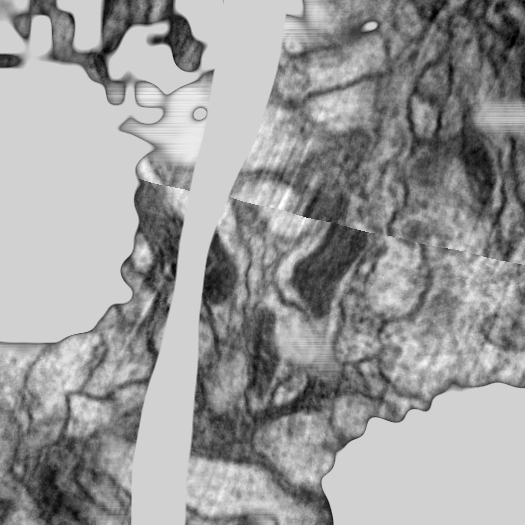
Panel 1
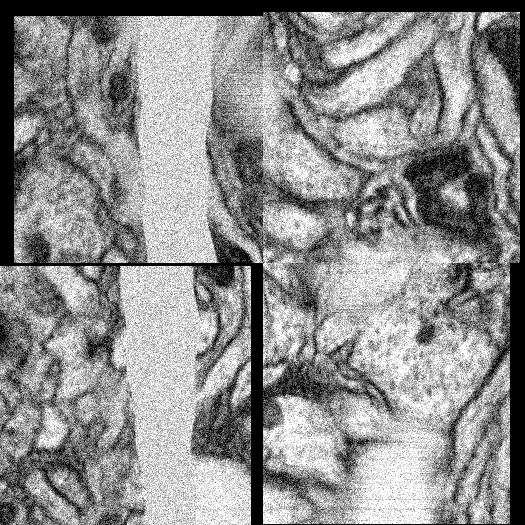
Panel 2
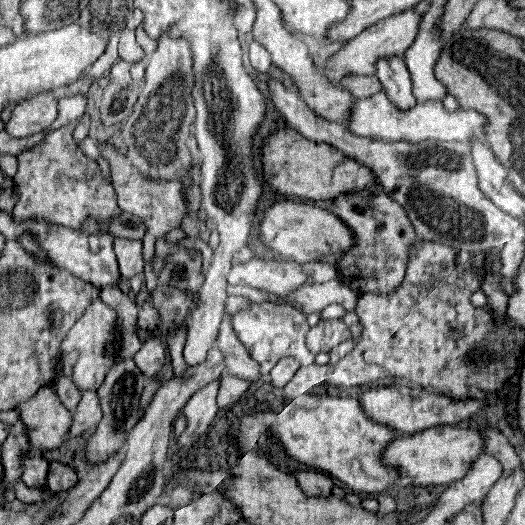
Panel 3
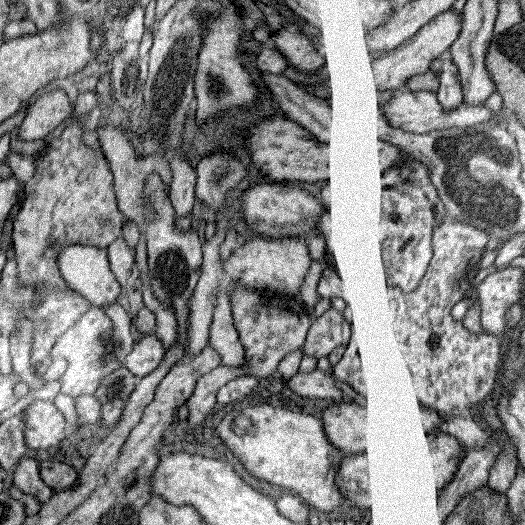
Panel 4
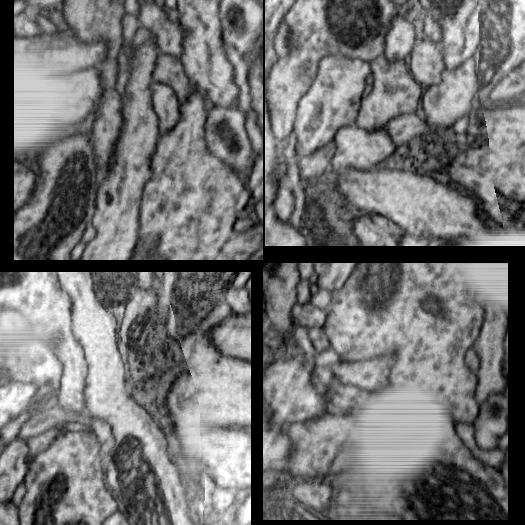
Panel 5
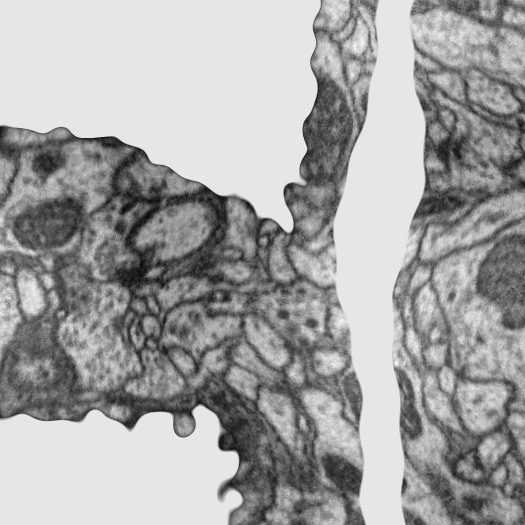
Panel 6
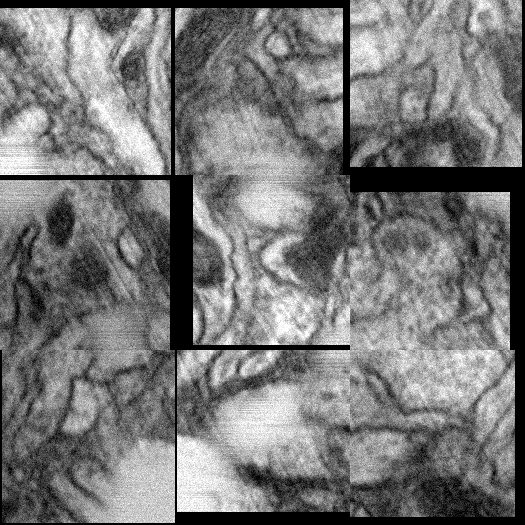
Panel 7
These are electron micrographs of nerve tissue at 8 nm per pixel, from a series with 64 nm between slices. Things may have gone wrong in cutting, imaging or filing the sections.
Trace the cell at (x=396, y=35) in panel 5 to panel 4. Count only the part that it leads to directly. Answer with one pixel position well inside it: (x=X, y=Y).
(x=86, y=270)

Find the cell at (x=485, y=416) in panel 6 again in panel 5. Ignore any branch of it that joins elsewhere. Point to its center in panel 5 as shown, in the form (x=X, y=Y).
(x=356, y=149)

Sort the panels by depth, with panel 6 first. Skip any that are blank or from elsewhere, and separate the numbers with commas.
6, 3, 4, 2, 7, 1, 5

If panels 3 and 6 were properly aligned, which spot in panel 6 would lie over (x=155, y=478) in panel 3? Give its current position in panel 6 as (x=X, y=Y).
(x=329, y=470)

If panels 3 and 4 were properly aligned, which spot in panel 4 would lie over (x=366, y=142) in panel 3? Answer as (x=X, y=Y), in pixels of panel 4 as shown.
(x=415, y=132)

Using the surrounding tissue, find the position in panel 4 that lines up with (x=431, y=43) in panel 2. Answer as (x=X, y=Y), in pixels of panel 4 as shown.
(x=451, y=40)

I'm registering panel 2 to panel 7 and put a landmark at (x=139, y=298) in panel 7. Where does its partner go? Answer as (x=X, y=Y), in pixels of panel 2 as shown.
(x=99, y=312)

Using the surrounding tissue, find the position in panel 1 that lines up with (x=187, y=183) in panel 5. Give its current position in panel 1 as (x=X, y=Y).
(x=438, y=213)

